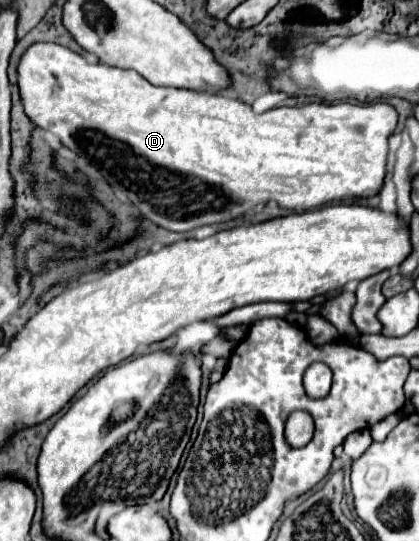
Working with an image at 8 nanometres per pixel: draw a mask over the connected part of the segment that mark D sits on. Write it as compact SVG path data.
M55 43L31 45L21 57L17 73L29 119L37 127L55 133L79 157L87 157L145 219L177 233L237 219L247 209L269 201L277 201L283 209L307 211L331 201L361 199L369 191L381 191L387 173L389 137L399 123L399 113L389 103L309 103L255 113L251 105L225 95L155 87L135 71L101 63L89 65L81 55Z

